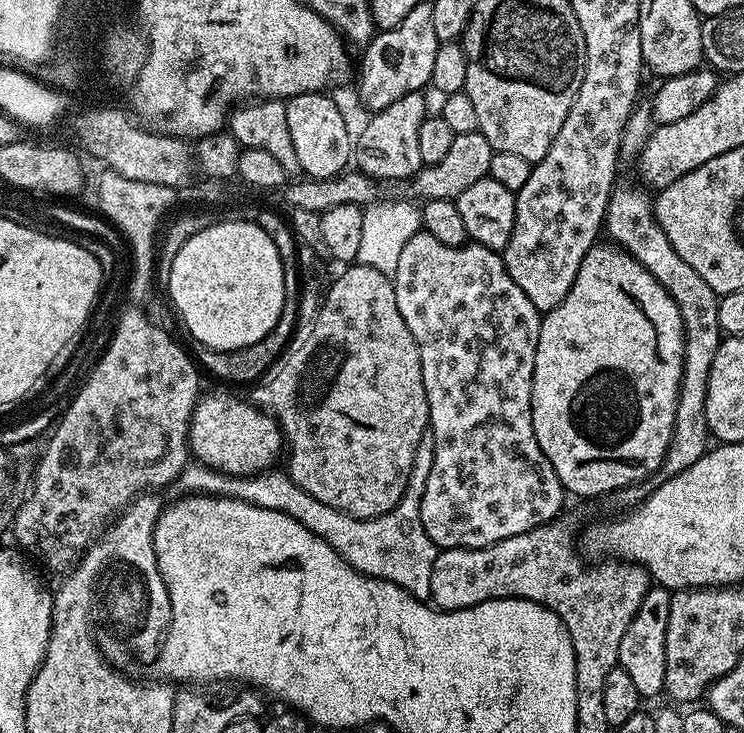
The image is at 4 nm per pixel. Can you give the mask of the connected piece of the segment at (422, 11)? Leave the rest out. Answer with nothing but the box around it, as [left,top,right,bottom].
[360,2,441,113]

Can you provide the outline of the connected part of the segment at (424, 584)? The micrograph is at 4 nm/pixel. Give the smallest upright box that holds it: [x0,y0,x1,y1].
[174,431,438,601]

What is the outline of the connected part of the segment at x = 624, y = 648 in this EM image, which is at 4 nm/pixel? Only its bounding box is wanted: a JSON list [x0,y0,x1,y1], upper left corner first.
[618,586,672,698]

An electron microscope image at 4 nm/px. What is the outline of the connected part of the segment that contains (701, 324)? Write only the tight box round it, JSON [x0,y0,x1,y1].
[603,187,722,477]

